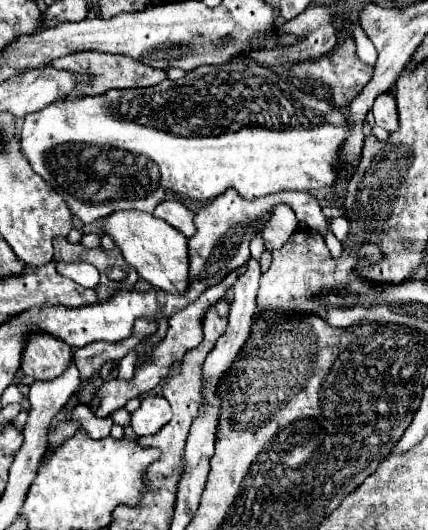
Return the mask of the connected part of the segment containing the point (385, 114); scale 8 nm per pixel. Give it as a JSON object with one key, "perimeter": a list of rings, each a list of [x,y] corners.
{"perimeter":[[[385,93],[385,95],[379,95],[375,99],[375,105],[373,105],[373,115],[375,115],[375,123],[387,131],[395,131],[397,125],[399,125],[399,117],[397,117],[397,103],[395,103],[395,97],[391,93]]]}

